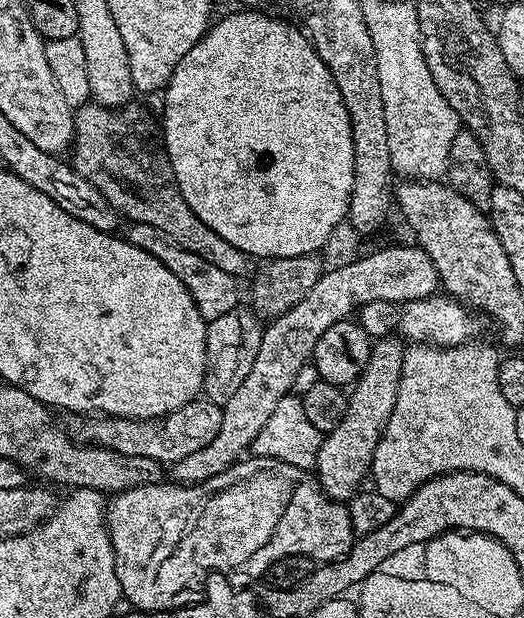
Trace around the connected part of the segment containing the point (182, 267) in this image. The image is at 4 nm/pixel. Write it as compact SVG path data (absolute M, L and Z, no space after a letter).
M131 223L126 226L125 240L133 247L141 247L141 251L149 251L149 255L156 257L189 291L197 311L202 315L204 321L211 322L221 315L225 315L230 309L236 308L240 304L239 289L236 278L231 277L225 271L220 271L218 267L213 267L209 259L201 259L201 255L193 255L193 251L185 251L181 246L175 245L172 241L167 240L163 234L159 233L153 227L145 223Z

